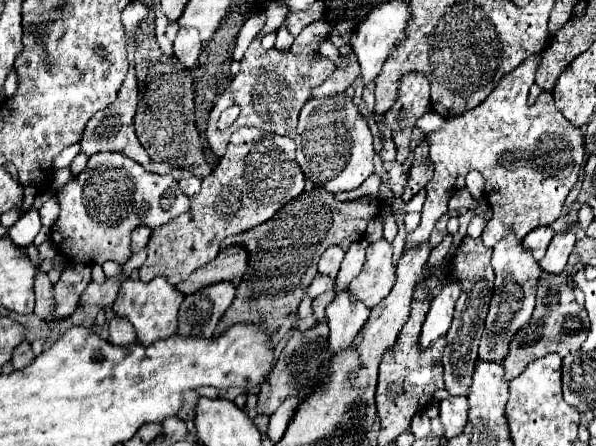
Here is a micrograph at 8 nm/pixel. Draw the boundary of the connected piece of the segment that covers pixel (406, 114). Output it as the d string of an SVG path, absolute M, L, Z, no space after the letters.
M408 72L398 82L398 96L392 108L382 114L384 126L390 128L392 140L396 144L396 162L404 162L408 156L408 146L412 140L412 130L420 116L430 110L430 88L424 74Z

